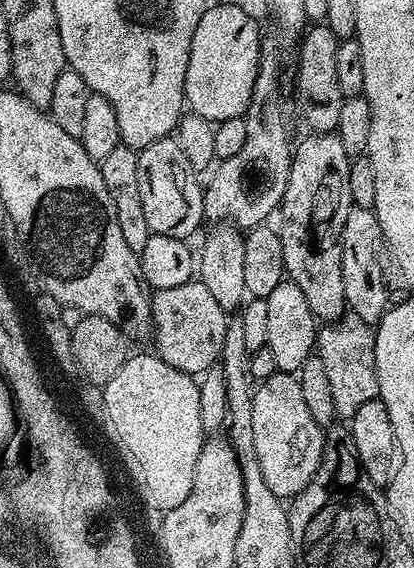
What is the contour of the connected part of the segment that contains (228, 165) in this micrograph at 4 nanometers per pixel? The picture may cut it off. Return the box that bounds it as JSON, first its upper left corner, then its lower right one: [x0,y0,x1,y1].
[204,44,294,231]

